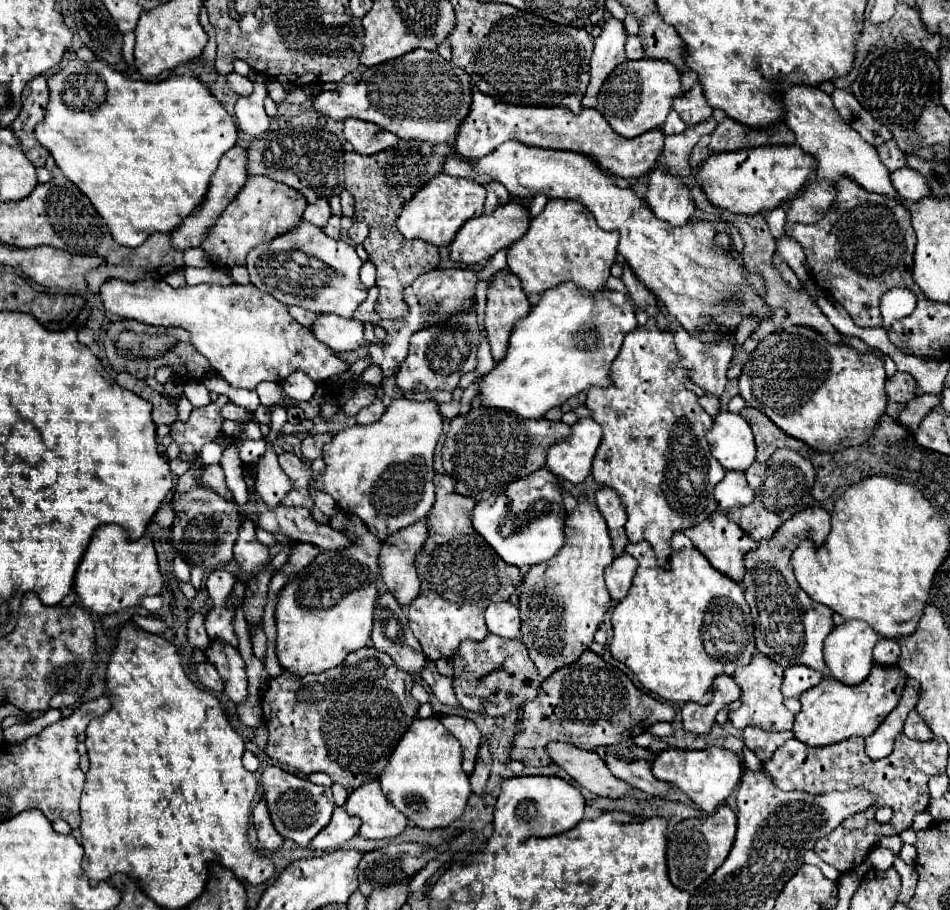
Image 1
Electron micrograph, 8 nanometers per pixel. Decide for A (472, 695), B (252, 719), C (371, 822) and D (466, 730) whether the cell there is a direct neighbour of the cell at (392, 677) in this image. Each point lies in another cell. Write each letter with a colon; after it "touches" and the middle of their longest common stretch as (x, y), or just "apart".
A: apart
B: touches (261, 709)
C: touches (363, 784)
D: apart

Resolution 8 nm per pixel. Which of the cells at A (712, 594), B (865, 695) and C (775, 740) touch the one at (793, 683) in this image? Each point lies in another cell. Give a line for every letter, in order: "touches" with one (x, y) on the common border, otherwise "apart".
A: apart
B: touches (812, 687)
C: apart

